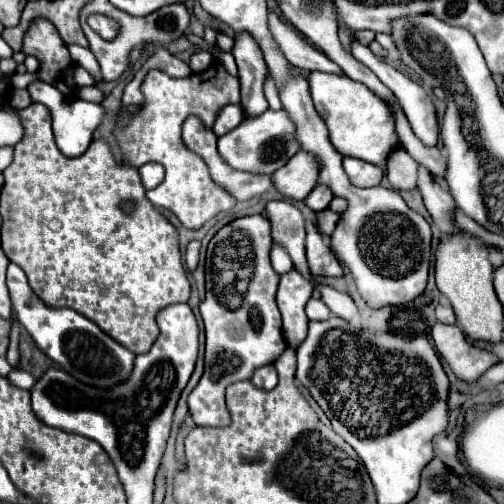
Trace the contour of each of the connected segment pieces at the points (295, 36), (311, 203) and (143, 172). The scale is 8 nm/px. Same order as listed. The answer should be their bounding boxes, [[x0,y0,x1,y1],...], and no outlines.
[[269,13,341,75],[305,185,333,211],[139,161,163,189]]

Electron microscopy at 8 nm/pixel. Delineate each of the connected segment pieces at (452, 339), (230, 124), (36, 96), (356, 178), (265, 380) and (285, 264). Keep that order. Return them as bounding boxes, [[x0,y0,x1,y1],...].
[[431,323,497,383],[213,104,245,135],[27,81,105,157],[343,157,383,187],[251,365,277,391],[270,245,293,275]]

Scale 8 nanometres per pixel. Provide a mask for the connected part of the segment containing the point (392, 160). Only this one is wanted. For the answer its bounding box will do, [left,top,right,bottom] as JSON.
[387,145,419,189]

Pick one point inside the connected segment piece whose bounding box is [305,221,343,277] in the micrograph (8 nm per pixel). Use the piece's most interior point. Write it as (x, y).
(321, 261)

